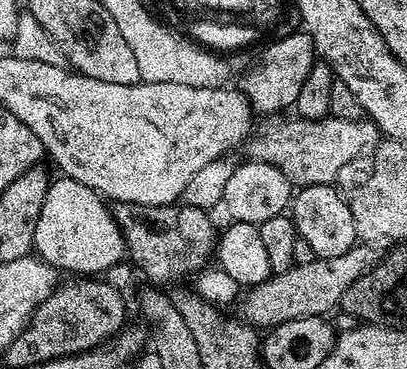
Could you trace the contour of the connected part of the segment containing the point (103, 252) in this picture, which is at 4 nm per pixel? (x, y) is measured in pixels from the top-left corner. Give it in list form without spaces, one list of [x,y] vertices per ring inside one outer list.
[[[64,176],[54,177],[35,224],[33,250],[36,257],[56,266],[58,271],[70,270],[73,276],[97,276],[110,266],[118,265],[119,258],[113,254],[122,253],[121,230],[110,207],[108,210],[104,204],[102,195],[87,188],[87,184]]]

